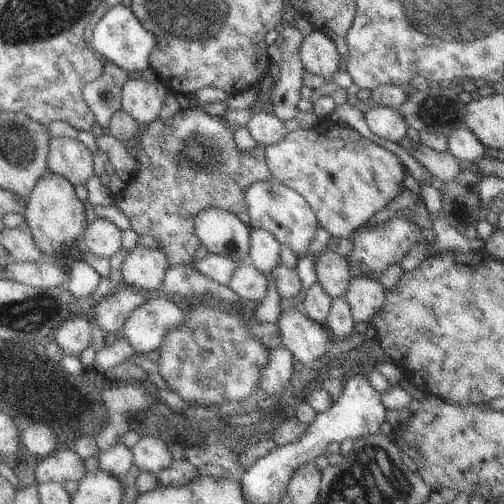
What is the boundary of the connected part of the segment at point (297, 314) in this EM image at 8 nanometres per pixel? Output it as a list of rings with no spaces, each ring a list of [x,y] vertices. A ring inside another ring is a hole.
[[[300,307],[282,310],[277,326],[282,334],[282,344],[292,351],[298,363],[312,367],[312,362],[320,358],[328,350],[329,338],[327,329],[320,323],[310,320]]]

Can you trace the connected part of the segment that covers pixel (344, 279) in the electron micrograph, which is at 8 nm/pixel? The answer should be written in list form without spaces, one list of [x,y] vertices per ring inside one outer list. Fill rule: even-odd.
[[[326,249],[315,260],[317,282],[333,298],[344,295],[349,287],[350,263],[346,257],[339,255],[332,249]]]

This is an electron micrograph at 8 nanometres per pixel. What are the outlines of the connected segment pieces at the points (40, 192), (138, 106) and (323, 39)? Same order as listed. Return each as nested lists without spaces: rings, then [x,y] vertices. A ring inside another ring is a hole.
[[[48,172],[39,178],[27,198],[25,222],[30,226],[35,243],[42,249],[45,258],[52,260],[61,256],[62,250],[68,248],[87,228],[84,202],[78,199],[74,185],[58,173]]]
[[[128,78],[121,90],[121,109],[141,126],[151,125],[160,116],[167,89],[168,86],[162,80],[152,84],[142,79]]]
[[[316,30],[304,37],[299,57],[306,71],[325,78],[331,78],[338,72],[341,61],[335,42]]]

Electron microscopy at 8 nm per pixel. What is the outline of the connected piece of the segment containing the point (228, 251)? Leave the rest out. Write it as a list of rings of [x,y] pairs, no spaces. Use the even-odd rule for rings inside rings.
[[[208,207],[196,215],[194,222],[195,235],[210,254],[248,261],[252,228],[244,217],[222,207]]]

